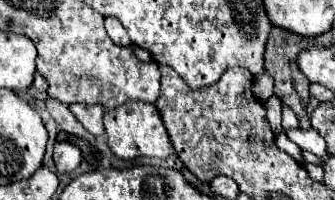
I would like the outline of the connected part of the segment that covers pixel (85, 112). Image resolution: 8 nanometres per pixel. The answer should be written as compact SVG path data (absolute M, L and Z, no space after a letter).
M71 104L69 108L75 114L75 118L83 124L83 128L89 130L93 136L101 136L105 132L103 130L103 114L105 114L105 108L101 104L93 104L93 106L87 106L87 104Z

